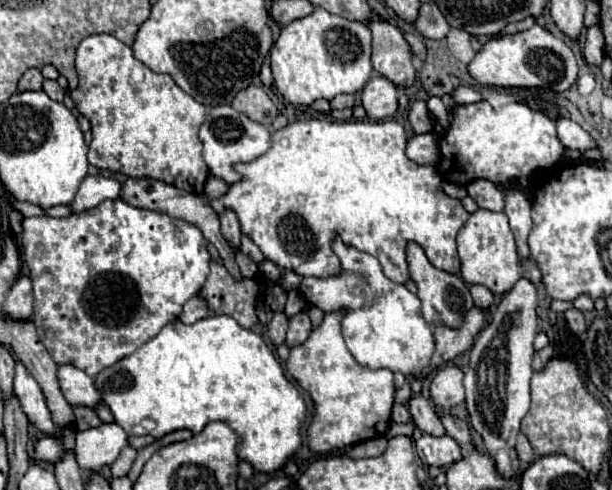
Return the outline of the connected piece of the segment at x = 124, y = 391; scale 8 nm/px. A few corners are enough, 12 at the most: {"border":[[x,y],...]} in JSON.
{"border":[[229,315],[173,319],[93,381],[129,435],[223,421],[261,473],[307,411]]}

